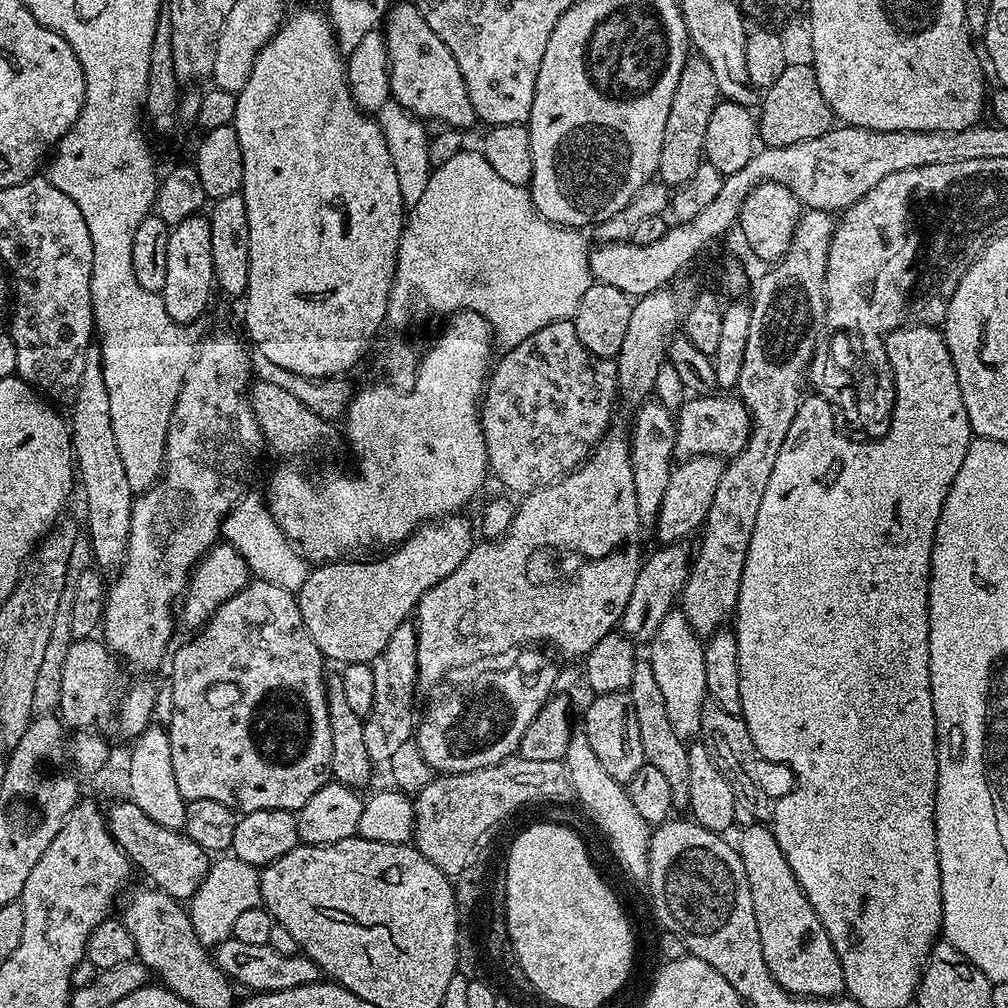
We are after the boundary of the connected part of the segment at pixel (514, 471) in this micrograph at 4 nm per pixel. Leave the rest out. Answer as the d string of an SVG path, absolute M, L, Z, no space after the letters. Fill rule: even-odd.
M571 320L550 322L550 326L542 326L542 330L534 330L534 334L530 334L530 338L526 338L526 342L518 342L518 346L507 349L501 356L504 357L501 360L499 357L491 369L488 383L480 402L480 425L486 442L488 471L493 477L497 476L509 488L509 493L520 492L519 494L527 494L537 492L540 488L550 486L555 480L560 480L563 476L567 476L579 464L583 464L588 459L588 455L590 455L593 448L599 444L604 433L609 431L611 424L608 423L612 420L612 411L615 410L616 404L618 405L616 362L615 359L607 356L592 356L590 350L586 350L586 346L582 346L582 342L576 333L576 327L573 326Z

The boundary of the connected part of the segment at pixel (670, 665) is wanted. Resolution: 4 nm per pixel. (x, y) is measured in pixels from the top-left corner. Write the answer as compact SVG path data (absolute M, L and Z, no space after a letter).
M671 610L666 614L666 618L662 618L662 626L658 626L647 648L646 658L654 670L654 679L658 682L674 734L678 734L678 738L685 742L699 737L702 710L708 700L705 645L701 637L697 636L683 612Z

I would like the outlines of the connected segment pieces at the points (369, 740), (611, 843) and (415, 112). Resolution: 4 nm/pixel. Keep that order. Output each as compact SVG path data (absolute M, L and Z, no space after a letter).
M405 622L397 626L385 649L371 661L374 674L374 700L372 711L363 717L366 740L366 754L374 762L388 762L397 749L407 740L413 739L414 729L418 723L417 713L412 713L416 704L416 688L418 677L418 646L416 645L416 629Z
M582 730L573 731L563 761L575 799L580 799L581 806L588 811L589 818L604 835L609 854L620 863L620 868L626 875L643 881L648 875L648 843L652 837L652 828L630 802L627 787L606 774L602 762L598 762L598 754L594 754L594 749Z
M410 2L393 3L382 24L384 43L388 45L388 81L391 99L413 116L425 121L441 120L449 129L467 130L477 123L476 111L468 97L466 82L450 46L426 26L426 18Z

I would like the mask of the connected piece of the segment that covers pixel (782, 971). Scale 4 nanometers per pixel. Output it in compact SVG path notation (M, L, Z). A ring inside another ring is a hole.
M764 822L749 825L740 836L738 851L750 882L762 958L766 958L774 982L791 996L815 996L817 1000L843 997L842 962L830 942L830 934L826 934L826 926L814 914L814 906L810 906L798 878L794 878L794 870L790 870L790 862L786 862L786 854L782 854L771 827Z

